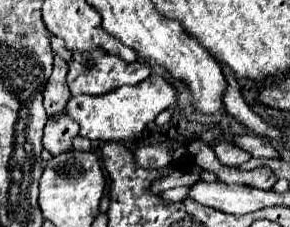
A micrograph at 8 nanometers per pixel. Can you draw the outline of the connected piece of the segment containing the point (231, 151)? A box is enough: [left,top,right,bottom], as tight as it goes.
[213,140,251,166]

